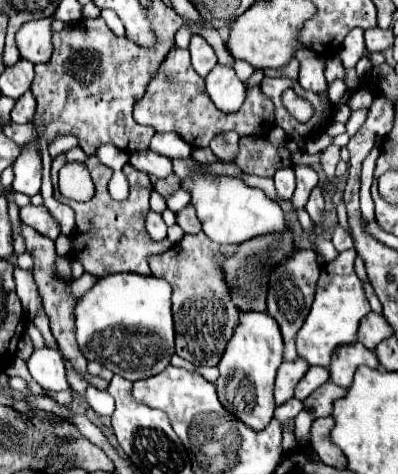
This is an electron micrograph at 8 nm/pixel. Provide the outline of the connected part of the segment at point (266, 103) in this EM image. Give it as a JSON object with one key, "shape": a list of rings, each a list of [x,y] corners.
{"shape":[[[173,47],[165,59],[161,61],[157,73],[151,77],[145,95],[135,103],[133,117],[139,125],[151,125],[155,131],[175,131],[179,133],[191,147],[209,147],[209,141],[225,131],[237,131],[241,137],[259,137],[267,135],[275,125],[275,105],[267,95],[261,93],[259,87],[249,89],[243,107],[237,113],[219,111],[207,91],[205,79],[199,77],[191,65],[191,57],[187,49]]]}

